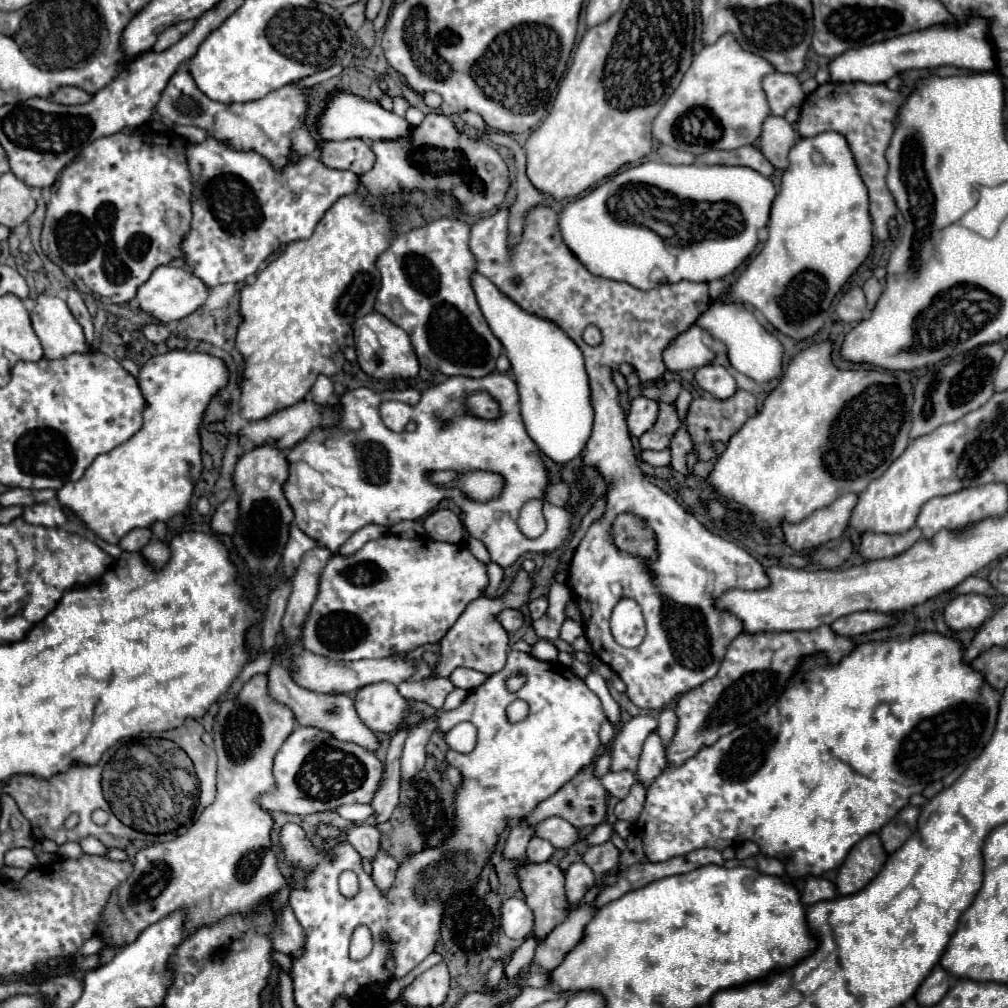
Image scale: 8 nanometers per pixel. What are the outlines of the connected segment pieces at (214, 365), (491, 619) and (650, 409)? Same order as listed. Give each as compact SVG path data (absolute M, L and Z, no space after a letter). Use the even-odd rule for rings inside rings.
M170 350L166 354L152 356L138 372L138 384L148 402L142 428L130 440L116 446L112 452L100 454L78 482L64 484L58 490L58 502L62 506L68 506L88 530L110 544L118 544L122 536L126 536L134 528L146 528L154 522L166 522L172 516L184 512L190 504L196 478L200 480L202 476L200 424L212 396L216 396L218 390L228 384L228 378L230 374L224 360L204 352Z
M520 570L504 596L500 596L500 598L482 596L482 598L474 600L472 604L468 604L468 608L460 616L460 620L446 632L444 640L440 640L442 658L440 658L440 668L434 672L440 672L440 676L450 676L454 668L466 666L466 668L480 670L484 674L494 674L500 668L504 668L506 654L508 654L508 632L498 622L498 616L506 608L520 608L522 604L528 604L532 586L534 584L530 580L530 574L526 570Z
M638 396L632 400L632 410L626 414L628 430L632 436L640 438L646 430L650 430L656 424L658 418L658 402Z

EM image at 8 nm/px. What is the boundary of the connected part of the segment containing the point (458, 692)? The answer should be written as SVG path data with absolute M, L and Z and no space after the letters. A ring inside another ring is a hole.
M456 688L454 692L450 692L450 694L448 694L448 698L446 698L446 702L444 702L444 708L446 708L446 710L458 708L458 706L460 706L460 704L466 700L466 696L468 696L468 692L466 692L466 690Z

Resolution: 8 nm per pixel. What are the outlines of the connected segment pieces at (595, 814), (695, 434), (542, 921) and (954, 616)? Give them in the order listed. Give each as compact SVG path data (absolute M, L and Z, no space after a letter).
M592 764L582 768L580 774L576 774L568 784L564 784L554 796L540 802L538 808L526 818L526 822L536 824L536 822L540 822L544 818L550 818L550 816L560 816L560 818L568 820L576 828L598 826L598 824L602 824L606 820L606 790L604 790L602 782L592 776Z
M738 390L732 398L728 400L704 400L704 398L696 398L694 406L690 406L688 418L686 418L686 426L690 430L690 436L696 444L696 454L700 460L710 460L716 452L712 448L712 442L722 440L728 442L742 426L744 422L756 414L756 398L752 396L752 392L746 390Z
M544 862L544 864L526 864L518 868L518 876L520 876L520 884L522 890L526 894L526 902L532 908L536 920L534 920L534 938L538 942L544 942L544 938L560 924L566 920L568 916L568 900L566 900L566 890L564 890L564 872L552 864L552 862Z
M984 594L956 596L944 608L944 620L952 630L978 628L992 614L994 604Z

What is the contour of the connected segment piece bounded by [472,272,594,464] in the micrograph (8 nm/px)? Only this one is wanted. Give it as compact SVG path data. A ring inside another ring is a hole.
M478 272L472 276L472 288L490 330L502 342L512 364L512 376L518 384L520 410L528 436L538 444L542 454L554 462L566 464L574 460L584 450L594 420L582 350L560 326L524 312Z

